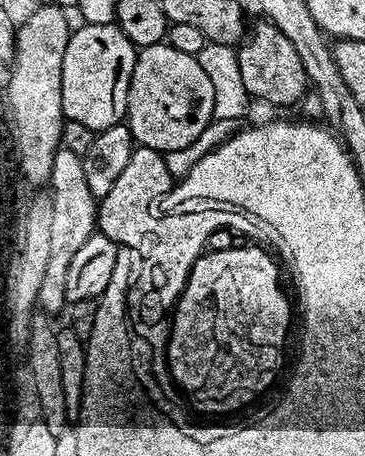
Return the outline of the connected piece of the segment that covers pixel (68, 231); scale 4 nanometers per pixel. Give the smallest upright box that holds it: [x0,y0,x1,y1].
[38,147,98,313]

